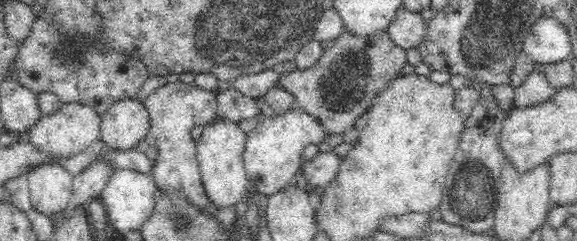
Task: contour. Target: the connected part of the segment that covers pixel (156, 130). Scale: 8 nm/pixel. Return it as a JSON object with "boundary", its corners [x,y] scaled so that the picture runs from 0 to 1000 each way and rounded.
{"boundary":[[[312,324],[305,344],[270,365],[250,411],[248,432],[258,477],[258,539],[251,585],[256,610],[269,610],[274,635],[260,718],[269,784],[319,797],[331,851],[354,876],[362,826],[348,747],[341,593],[329,560],[329,539],[338,519],[354,523],[373,490],[376,398],[367,378],[350,369],[338,344],[321,344]]]}

